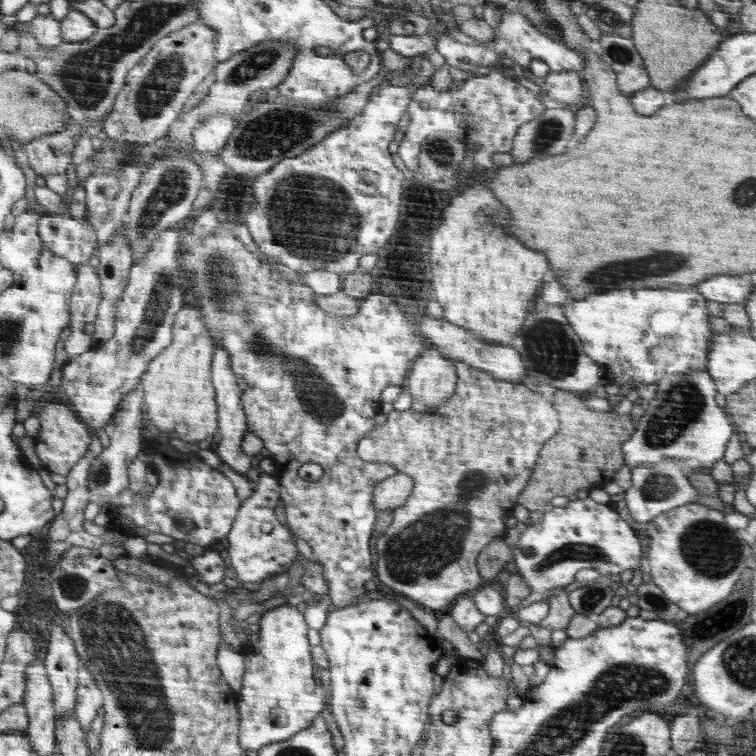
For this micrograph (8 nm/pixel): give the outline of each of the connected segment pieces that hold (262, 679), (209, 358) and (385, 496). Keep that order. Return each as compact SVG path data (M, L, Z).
M277 601L273 609L262 614L259 620L260 637L258 641L246 646L244 658L246 669L242 679L242 686L238 692L240 696L240 742L244 750L260 750L264 745L286 742L294 738L301 730L313 724L316 715L326 707L328 689L314 680L314 664L310 660L310 646L306 638L306 624L304 616L298 612L297 606L284 601Z
M185 306L179 312L175 321L175 342L152 362L152 370L148 370L142 382L148 394L147 416L172 441L182 445L188 442L206 445L220 430L218 400L212 382L216 346L204 318L198 308Z
M396 473L375 486L375 509L385 510L400 507L411 496L415 479L411 475Z

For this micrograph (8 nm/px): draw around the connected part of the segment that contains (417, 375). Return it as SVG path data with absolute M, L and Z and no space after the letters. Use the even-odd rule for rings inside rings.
M430 347L412 366L404 387L413 399L427 406L440 406L454 395L456 386L457 374L453 362L443 358L437 348Z

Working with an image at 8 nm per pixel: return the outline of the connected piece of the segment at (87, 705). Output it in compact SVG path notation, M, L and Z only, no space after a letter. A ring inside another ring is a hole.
M83 665L83 668L80 669L80 680L76 717L83 723L84 731L88 735L92 722L96 720L100 708L104 706L104 691L98 686L98 681L94 679L88 665Z

